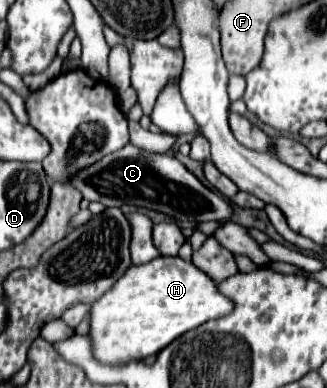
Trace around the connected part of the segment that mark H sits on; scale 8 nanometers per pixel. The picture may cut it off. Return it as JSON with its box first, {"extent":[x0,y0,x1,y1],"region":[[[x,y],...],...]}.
{"extent":[90,257,234,363],"region":[[[156,257],[150,263],[144,265],[132,265],[114,285],[108,293],[104,293],[102,299],[98,299],[92,305],[90,311],[90,337],[94,341],[94,355],[102,363],[128,363],[132,359],[146,359],[148,355],[160,353],[166,345],[170,345],[176,337],[184,335],[190,329],[200,327],[202,323],[210,319],[220,319],[228,313],[232,313],[234,303],[230,297],[222,295],[218,285],[202,273],[192,263],[180,259],[180,257]]]}

